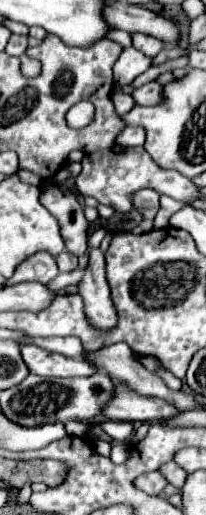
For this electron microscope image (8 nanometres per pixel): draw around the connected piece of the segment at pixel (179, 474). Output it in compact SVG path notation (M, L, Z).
M167 462L159 468L159 472L175 486L175 488L183 488L183 482L187 478L187 472L183 468L179 468L175 462Z

